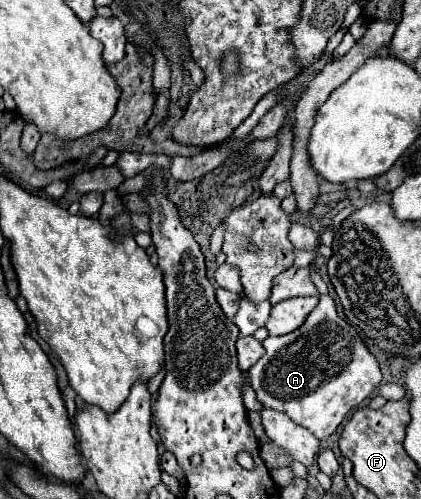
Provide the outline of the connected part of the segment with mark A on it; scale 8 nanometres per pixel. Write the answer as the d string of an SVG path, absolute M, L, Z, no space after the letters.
M328 294L320 296L318 306L300 330L286 336L268 336L262 344L266 354L248 372L258 400L264 408L286 412L320 440L334 434L346 414L360 406L382 378L378 360L368 352L356 328L338 316L334 300Z

